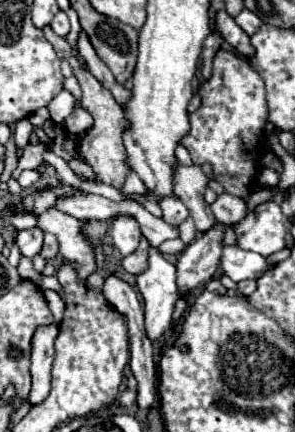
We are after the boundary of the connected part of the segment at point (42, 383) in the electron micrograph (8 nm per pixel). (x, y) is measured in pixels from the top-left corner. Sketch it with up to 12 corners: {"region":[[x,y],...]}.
{"region":[[57,324],[35,332],[31,354],[33,406],[51,388],[53,342]]}

